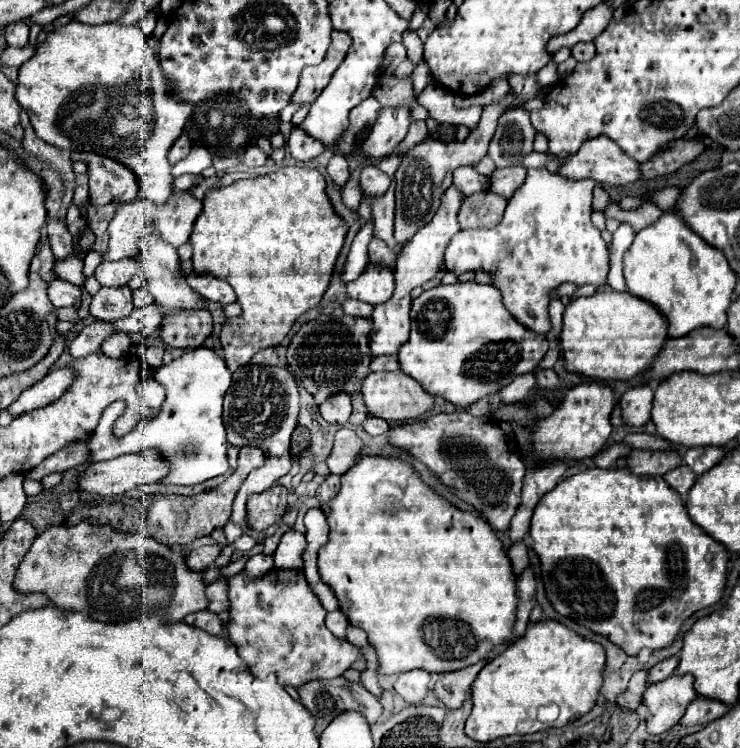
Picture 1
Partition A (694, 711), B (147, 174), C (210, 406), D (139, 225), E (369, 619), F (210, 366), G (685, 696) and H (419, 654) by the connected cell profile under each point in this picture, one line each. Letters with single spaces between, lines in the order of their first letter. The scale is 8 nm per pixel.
A
B
C F
D
E H
G

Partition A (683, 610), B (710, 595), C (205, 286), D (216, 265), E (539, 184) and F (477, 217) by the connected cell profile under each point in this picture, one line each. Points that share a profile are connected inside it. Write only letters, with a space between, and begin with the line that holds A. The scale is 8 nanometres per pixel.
A B
C
D
E
F

